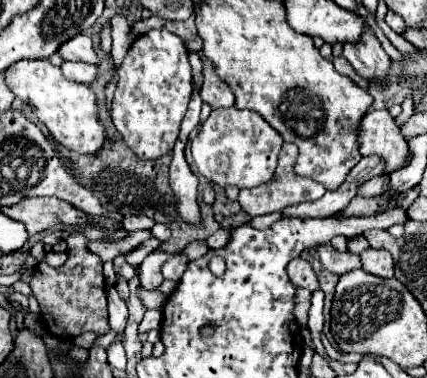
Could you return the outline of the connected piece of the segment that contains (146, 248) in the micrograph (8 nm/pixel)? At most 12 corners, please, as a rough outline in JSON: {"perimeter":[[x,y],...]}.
{"perimeter":[[149,239],[130,251],[125,260],[132,266],[143,260],[161,243]]}

